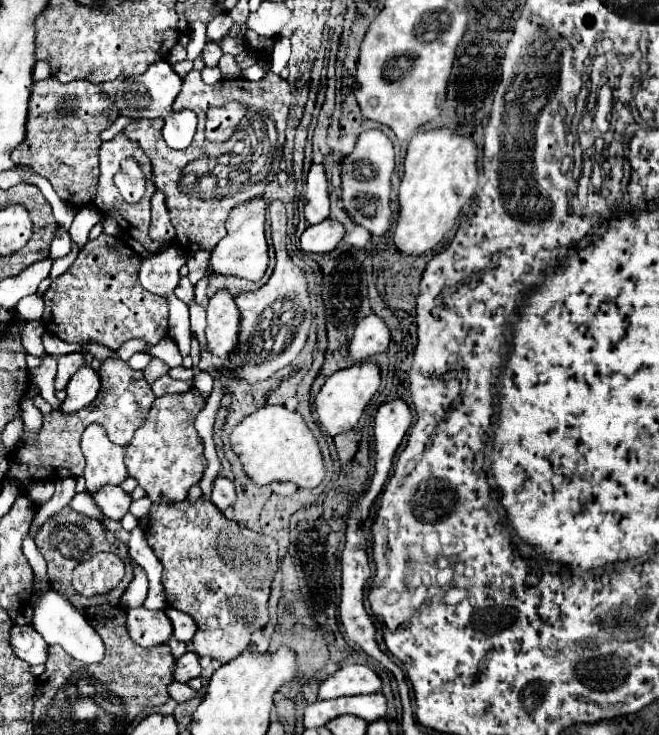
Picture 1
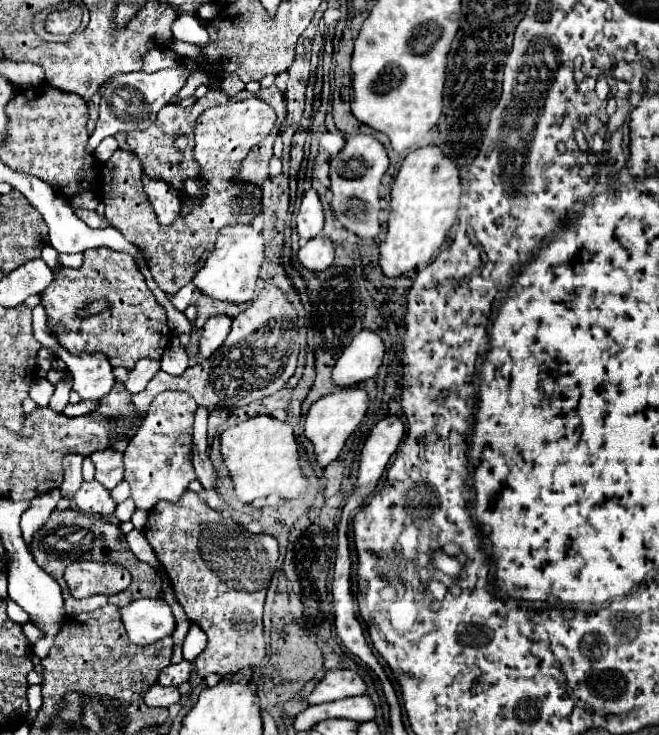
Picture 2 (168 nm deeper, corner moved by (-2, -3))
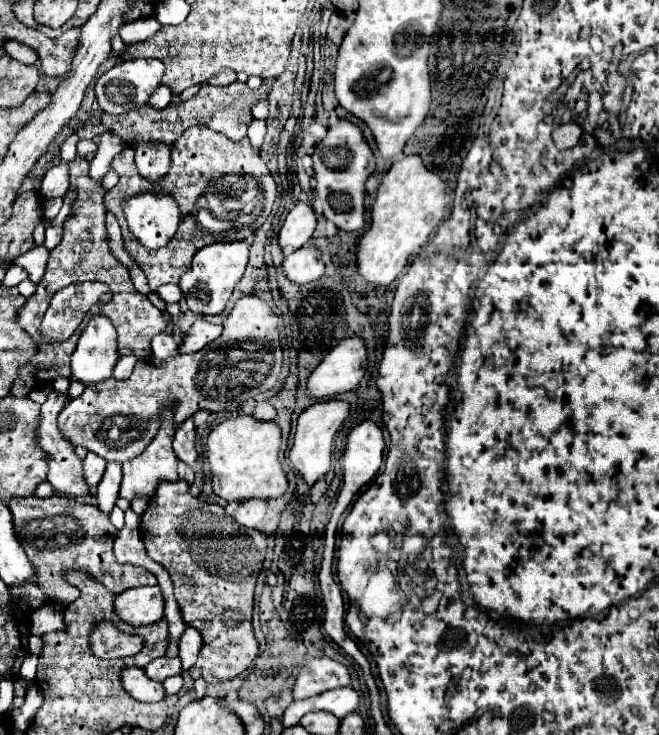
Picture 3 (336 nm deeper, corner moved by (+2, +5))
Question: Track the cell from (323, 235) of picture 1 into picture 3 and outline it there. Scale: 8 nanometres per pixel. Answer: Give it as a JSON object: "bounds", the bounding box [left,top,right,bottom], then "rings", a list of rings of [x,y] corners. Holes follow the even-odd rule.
{"bounds":[283,246,325,286],"rings":[[[303,246],[303,248],[295,250],[293,254],[289,254],[283,260],[283,270],[285,270],[285,276],[293,284],[299,284],[299,286],[319,280],[325,272],[325,264],[321,260],[321,250],[315,246]]]}

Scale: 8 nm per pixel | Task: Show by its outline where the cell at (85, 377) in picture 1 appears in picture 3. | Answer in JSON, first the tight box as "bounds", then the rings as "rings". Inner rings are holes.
{"bounds":[71,316,117,384],"rings":[[[93,316],[79,336],[77,350],[71,356],[73,378],[85,384],[101,382],[113,374],[117,354],[117,330],[109,318]]]}

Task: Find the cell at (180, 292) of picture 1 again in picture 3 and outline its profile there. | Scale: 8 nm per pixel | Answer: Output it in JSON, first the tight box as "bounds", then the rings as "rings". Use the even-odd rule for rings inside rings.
{"bounds":[157,284,183,304],"rings":[[[165,284],[165,286],[161,286],[159,290],[157,290],[157,294],[169,304],[169,302],[181,302],[183,300],[183,294],[181,294],[181,290],[179,290],[179,286],[177,284]]]}

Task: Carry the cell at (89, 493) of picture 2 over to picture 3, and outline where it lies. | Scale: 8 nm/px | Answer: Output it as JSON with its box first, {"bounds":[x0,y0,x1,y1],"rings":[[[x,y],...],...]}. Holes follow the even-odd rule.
{"bounds":[37,392,89,498],"rings":[[[51,392],[47,402],[41,404],[41,414],[39,414],[39,424],[37,424],[37,446],[45,450],[47,458],[49,458],[49,470],[47,470],[47,480],[49,484],[59,492],[59,494],[69,494],[73,498],[81,498],[81,496],[89,496],[89,486],[83,480],[83,462],[81,458],[73,452],[73,446],[69,446],[69,442],[65,442],[65,436],[61,434],[59,426],[57,426],[57,414],[63,410],[65,406],[65,398],[57,392]]]}

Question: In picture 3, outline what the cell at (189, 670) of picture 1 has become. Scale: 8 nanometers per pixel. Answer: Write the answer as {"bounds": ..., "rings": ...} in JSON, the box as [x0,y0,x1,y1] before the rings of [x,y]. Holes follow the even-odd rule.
{"bounds":[145,658,181,682],"rings":[[[155,658],[153,662],[149,662],[145,666],[145,674],[151,678],[151,680],[157,680],[157,682],[163,682],[165,678],[169,676],[175,676],[175,674],[181,674],[181,660],[179,658]]]}

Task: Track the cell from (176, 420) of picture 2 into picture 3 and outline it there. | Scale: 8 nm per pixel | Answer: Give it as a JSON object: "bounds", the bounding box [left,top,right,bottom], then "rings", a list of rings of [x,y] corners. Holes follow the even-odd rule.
{"bounds":[119,410,177,500],"rings":[[[165,410],[161,414],[163,418],[163,426],[157,432],[157,436],[151,440],[151,444],[147,446],[147,450],[143,454],[139,454],[133,460],[127,460],[123,464],[123,482],[121,482],[121,490],[119,490],[119,498],[127,498],[127,500],[135,500],[135,498],[151,498],[157,490],[157,486],[163,480],[177,480],[177,456],[173,454],[171,442],[173,442],[173,434],[175,434],[175,424],[171,420],[171,414]]]}

